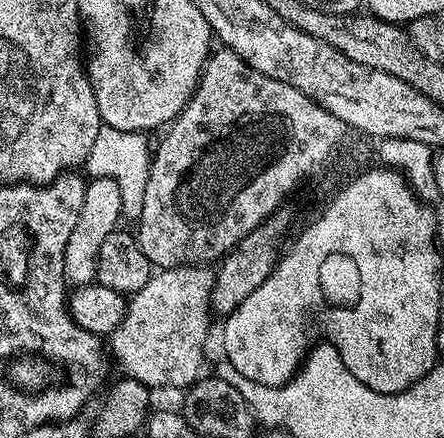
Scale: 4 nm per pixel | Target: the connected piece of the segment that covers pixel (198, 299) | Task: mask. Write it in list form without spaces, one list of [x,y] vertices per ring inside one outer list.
[[[187,265],[168,267],[153,272],[144,285],[144,289],[129,296],[124,321],[108,336],[108,351],[118,362],[123,376],[140,381],[145,387],[182,387],[188,389],[197,383],[202,371],[202,346],[206,343],[206,334],[210,331],[212,308],[210,298],[214,288],[214,271],[206,265]]]

